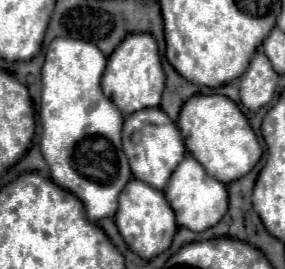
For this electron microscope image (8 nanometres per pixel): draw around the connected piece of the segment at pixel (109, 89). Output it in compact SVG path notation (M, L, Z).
M128 34L108 58L108 66L102 76L102 92L108 96L116 108L126 116L140 108L150 108L160 104L164 90L164 70L160 64L158 46L152 34Z

